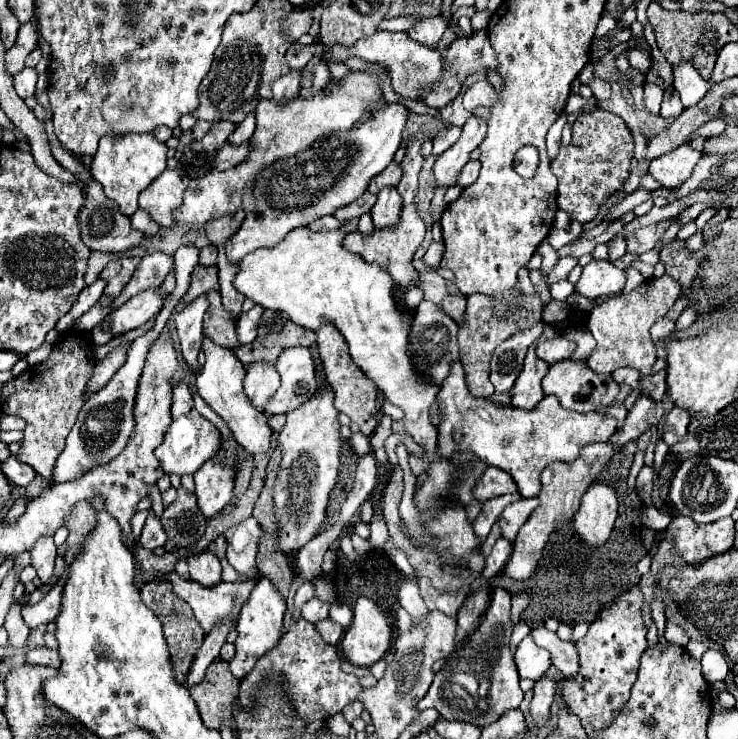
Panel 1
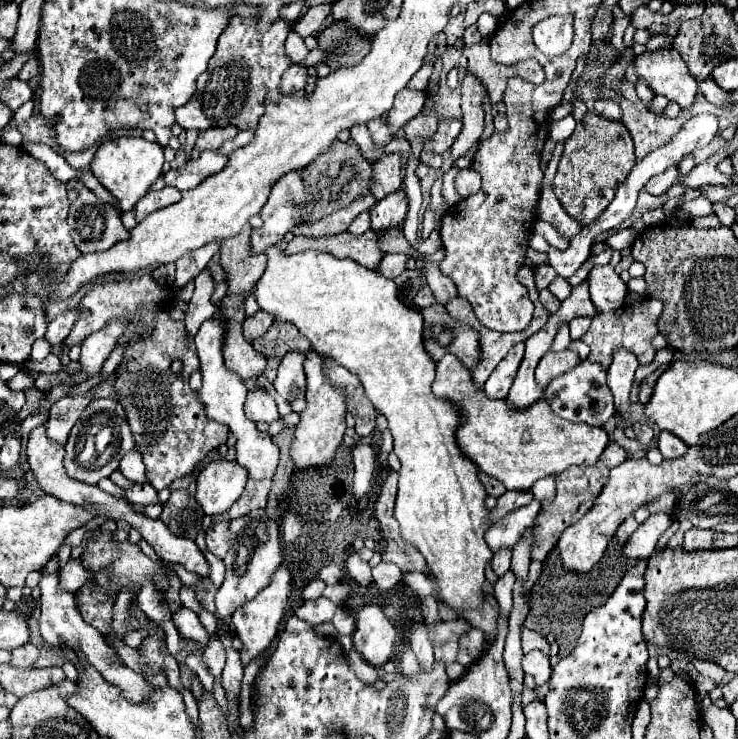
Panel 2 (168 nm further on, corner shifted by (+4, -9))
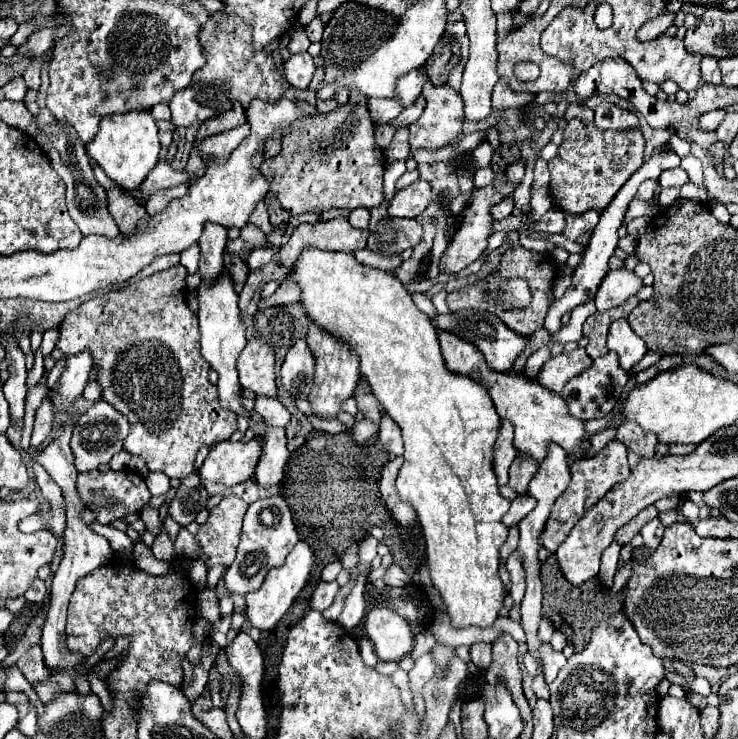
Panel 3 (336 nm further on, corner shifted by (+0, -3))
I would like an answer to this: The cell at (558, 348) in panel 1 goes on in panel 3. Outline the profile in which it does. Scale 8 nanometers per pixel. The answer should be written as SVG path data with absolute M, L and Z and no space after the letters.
M575 348L571 352L561 352L557 356L551 356L547 360L547 364L543 364L537 382L545 388L549 388L555 394L561 394L563 384L581 374L585 368L589 368L593 364L593 360L587 356L585 348Z

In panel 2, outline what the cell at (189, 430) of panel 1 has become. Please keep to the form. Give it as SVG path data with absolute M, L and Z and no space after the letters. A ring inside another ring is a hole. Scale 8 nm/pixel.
M149 272L95 286L81 300L83 314L65 338L69 346L77 346L89 334L107 326L107 322L111 320L131 322L131 316L141 306L139 324L143 326L143 330L139 338L125 348L125 356L115 370L113 388L119 404L125 408L135 446L139 446L141 458L147 466L147 480L157 492L167 488L173 480L191 474L195 464L201 462L207 452L227 442L229 434L229 428L225 424L217 424L205 416L197 392L189 386L189 376L199 368L199 358L193 340L187 338L183 322L175 322L169 318L169 306L165 306L169 302L171 286L157 284ZM173 360L181 360L181 374L171 372Z

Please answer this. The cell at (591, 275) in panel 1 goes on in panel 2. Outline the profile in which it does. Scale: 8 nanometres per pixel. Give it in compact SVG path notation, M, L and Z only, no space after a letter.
M615 250L607 266L595 266L589 274L589 292L591 302L595 304L597 312L613 312L623 306L627 296L627 284L615 272L615 266L621 260L619 251Z

